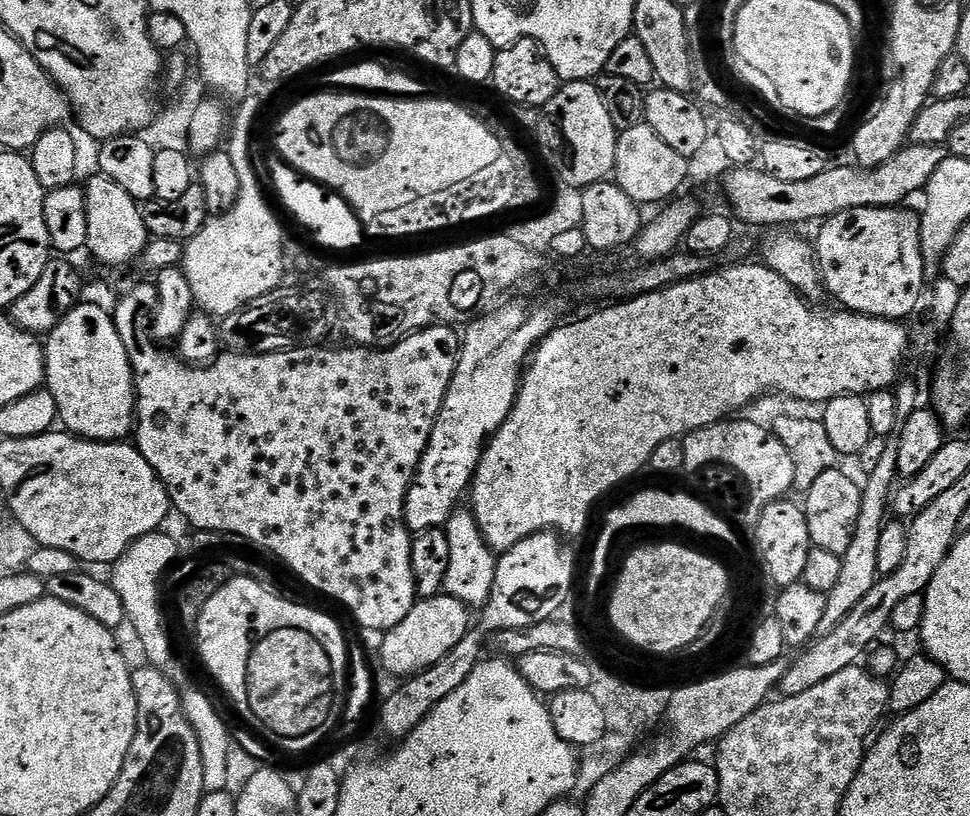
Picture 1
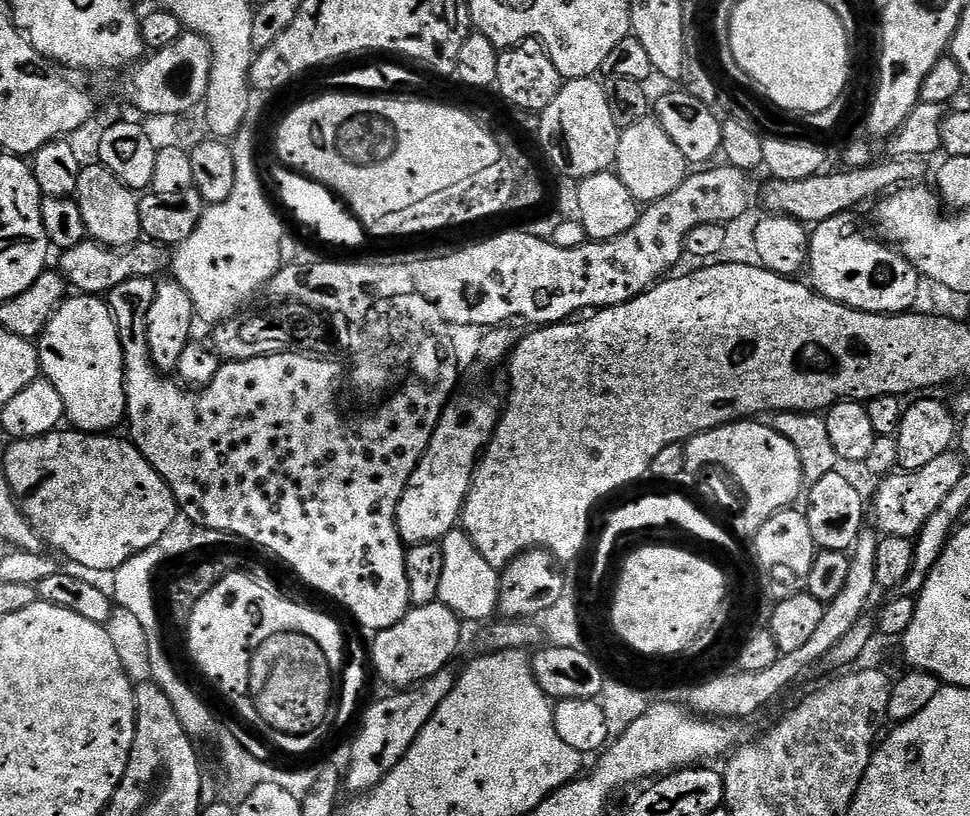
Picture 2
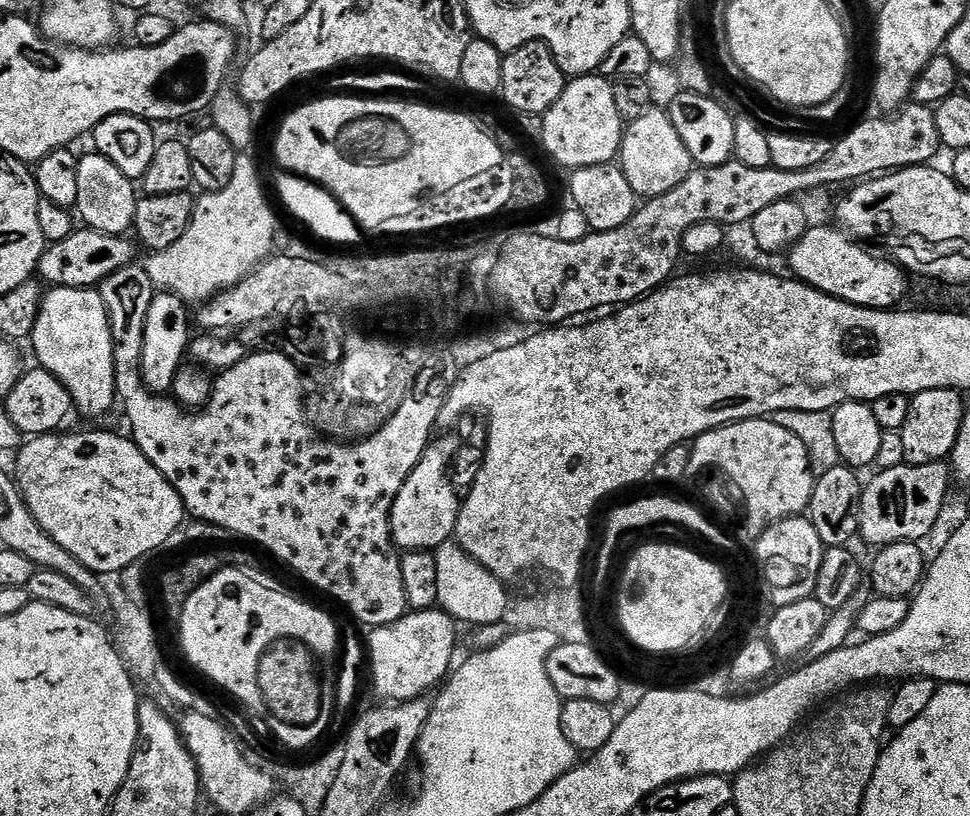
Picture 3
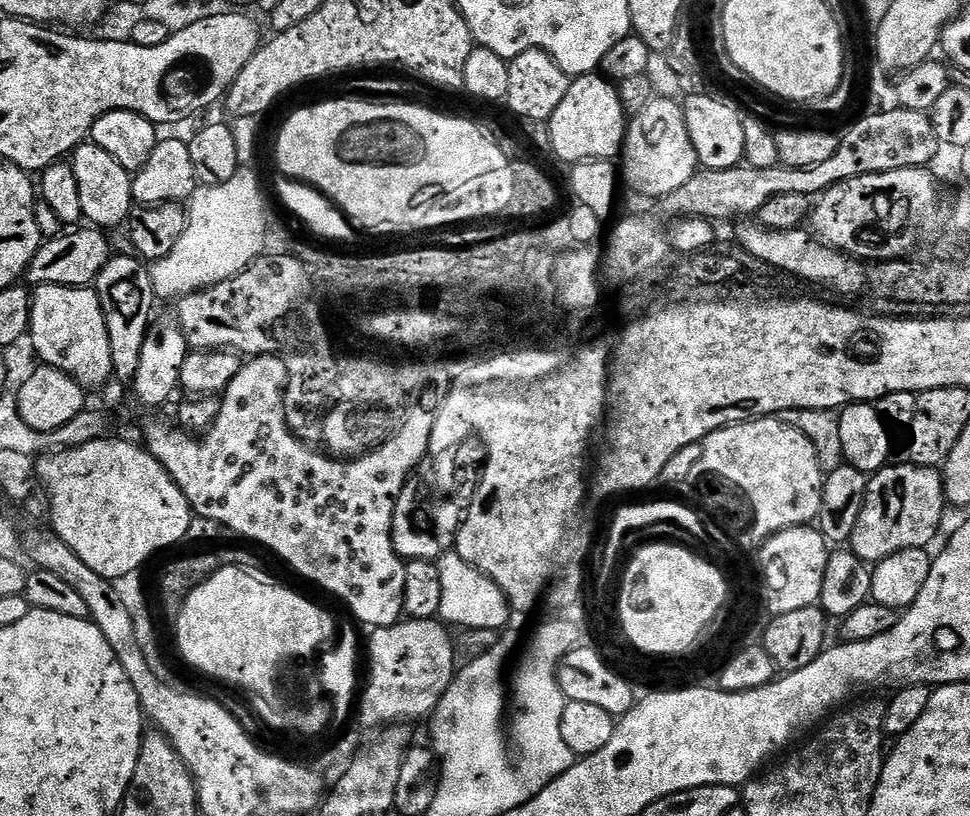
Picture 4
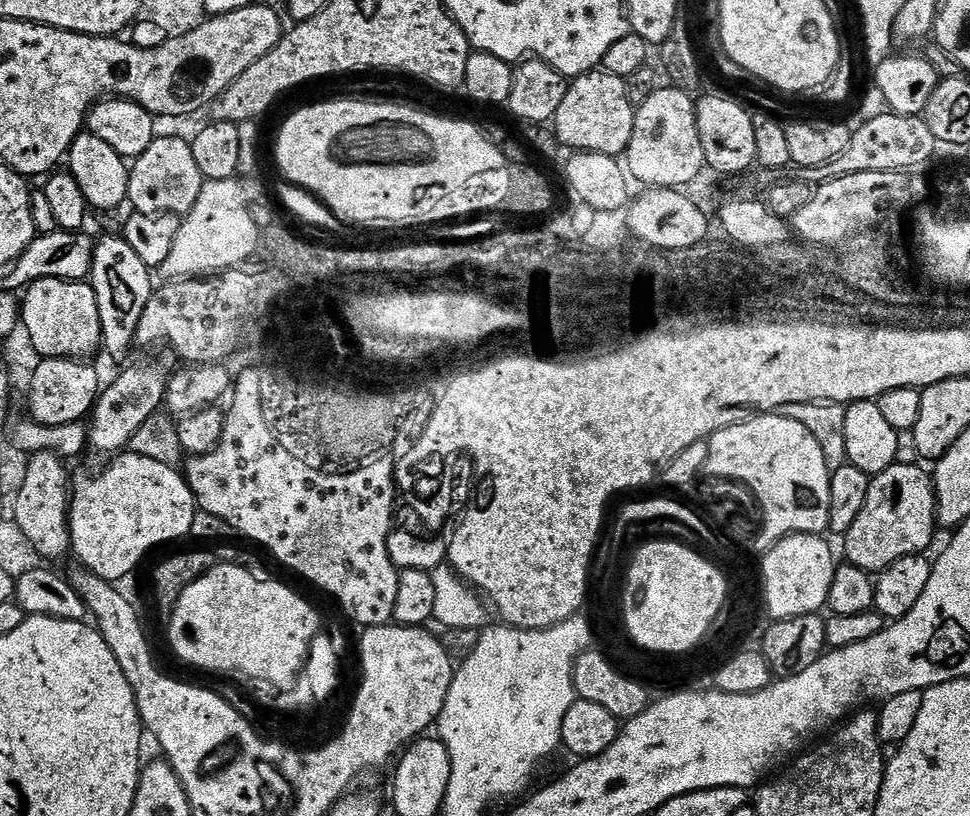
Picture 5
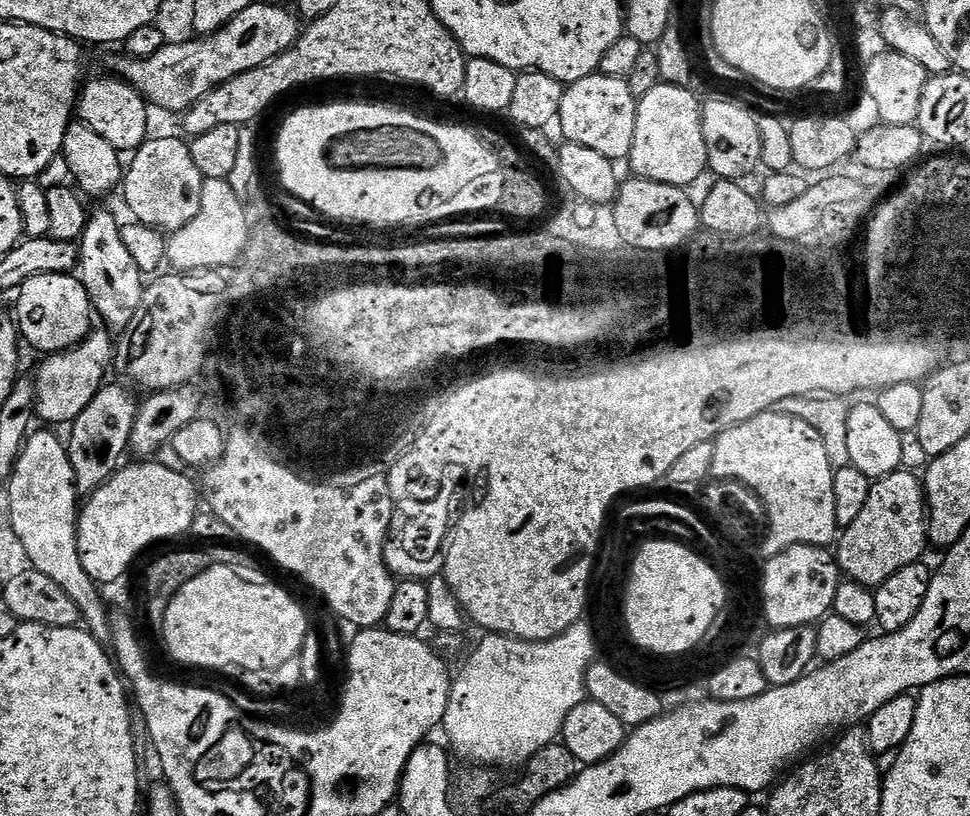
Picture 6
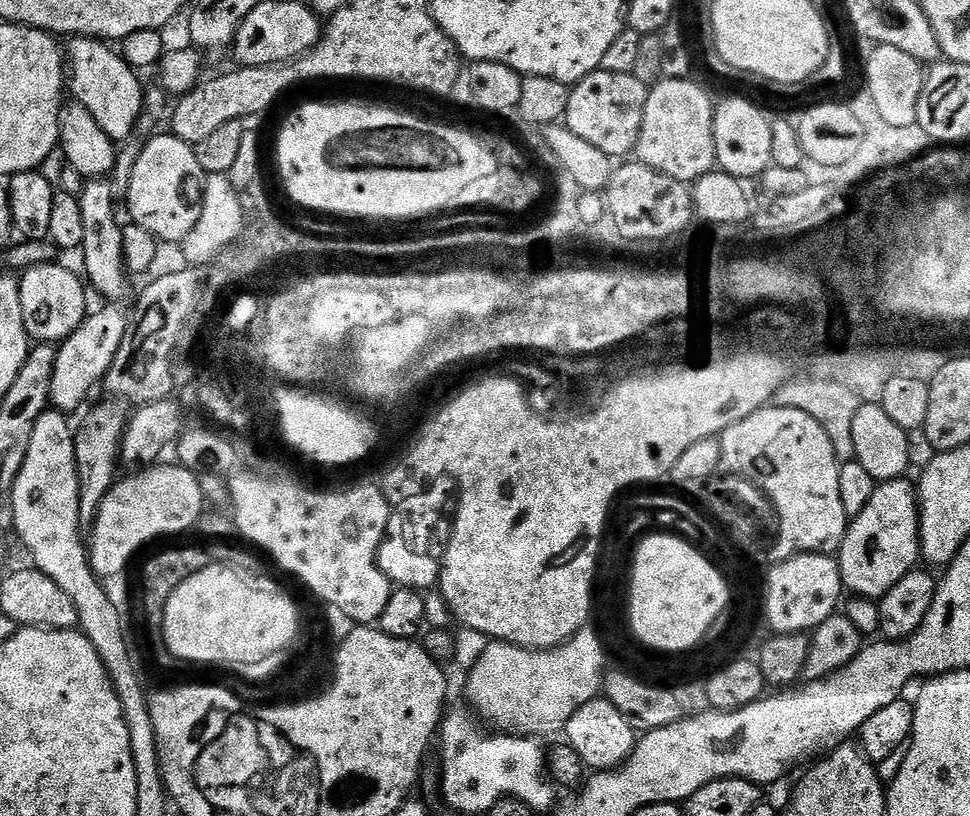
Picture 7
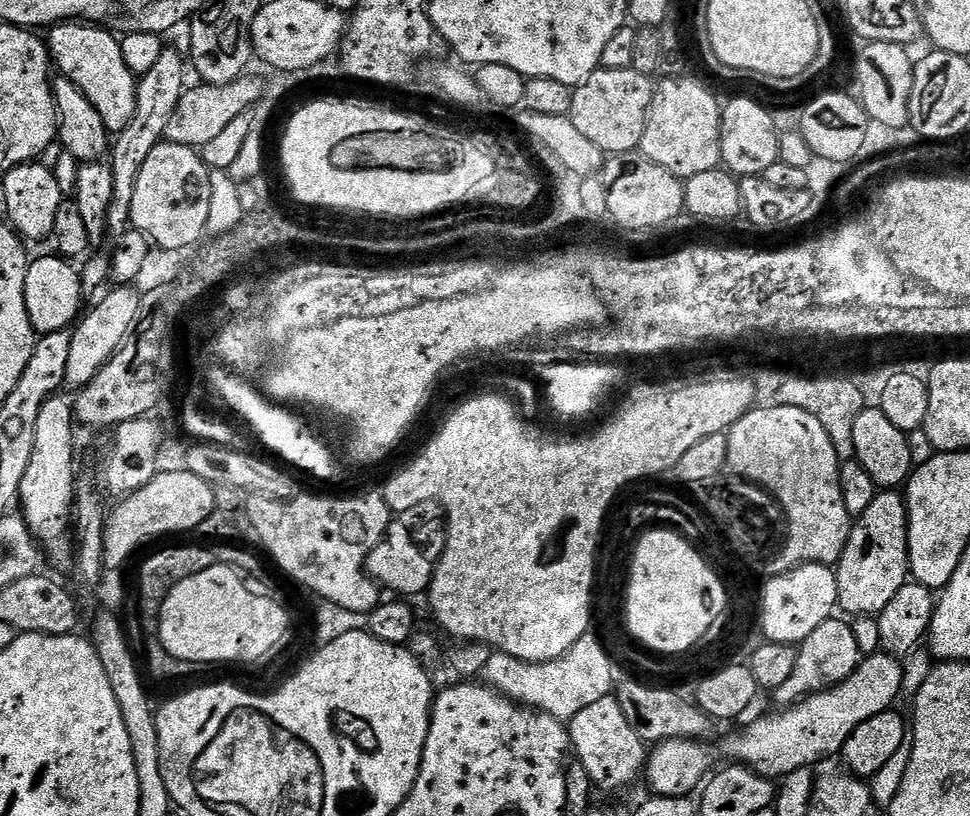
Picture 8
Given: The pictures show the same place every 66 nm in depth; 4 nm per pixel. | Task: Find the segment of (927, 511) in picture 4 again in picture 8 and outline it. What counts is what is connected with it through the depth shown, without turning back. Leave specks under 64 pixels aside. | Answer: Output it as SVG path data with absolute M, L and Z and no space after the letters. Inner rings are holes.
M877 491L874 502L866 506L863 514L855 517L846 550L842 550L842 558L835 569L839 611L849 612L844 614L852 618L879 616L894 599L894 594L909 583L908 505L899 491Z

